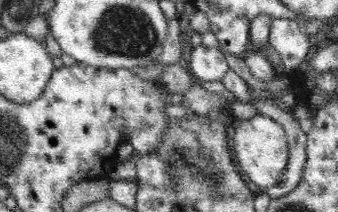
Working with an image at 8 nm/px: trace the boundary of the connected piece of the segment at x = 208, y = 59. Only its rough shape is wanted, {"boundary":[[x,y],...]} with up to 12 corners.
{"boundary":[[198,45],[191,52],[190,73],[222,82],[231,68],[221,48]]}

